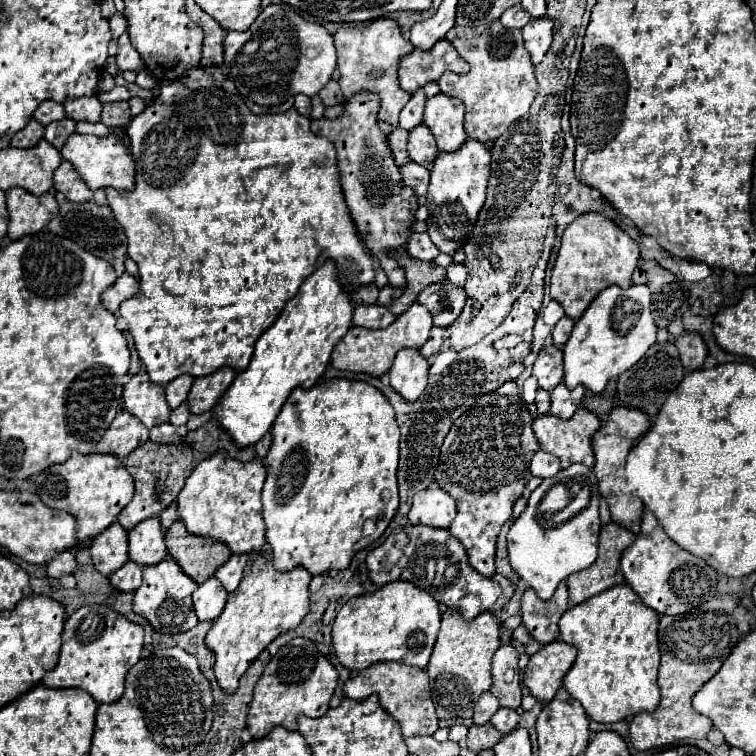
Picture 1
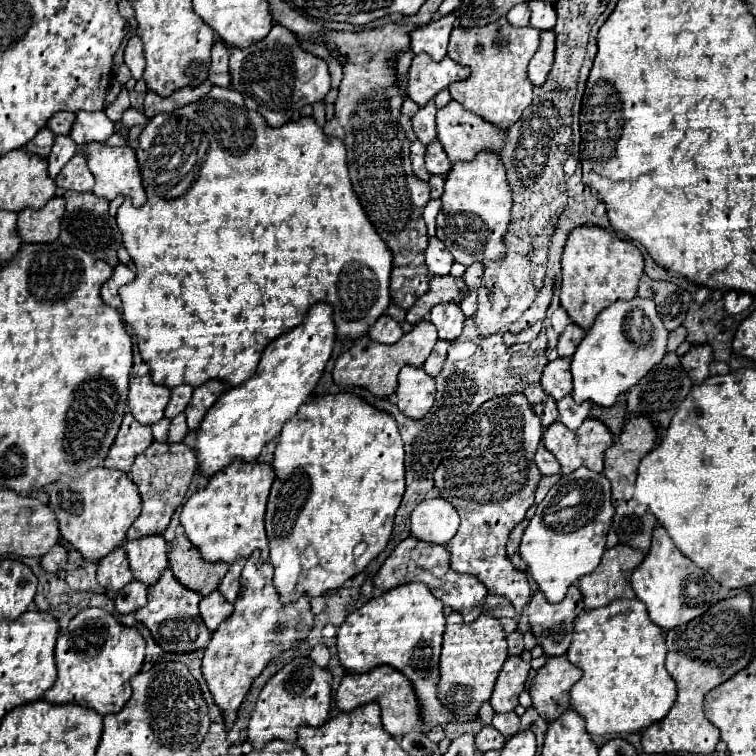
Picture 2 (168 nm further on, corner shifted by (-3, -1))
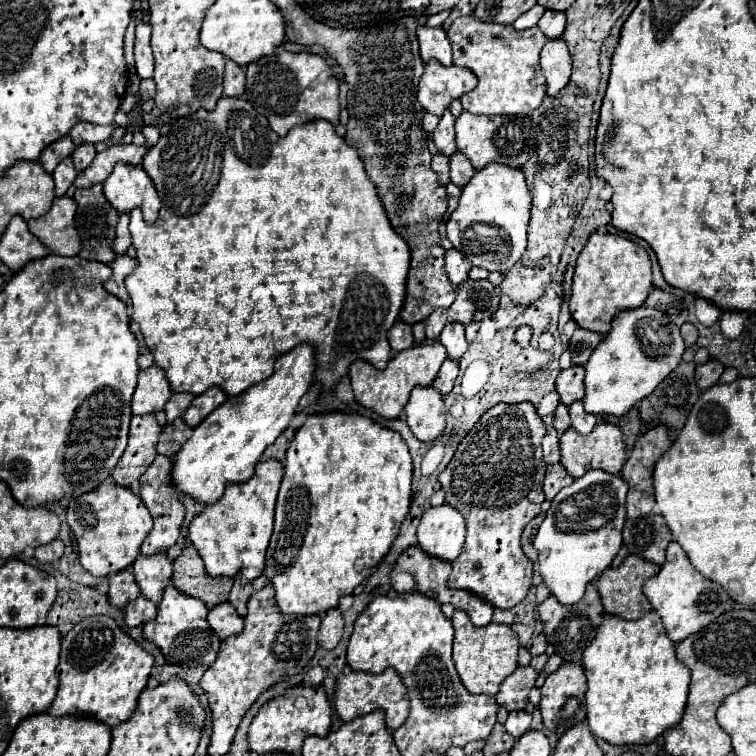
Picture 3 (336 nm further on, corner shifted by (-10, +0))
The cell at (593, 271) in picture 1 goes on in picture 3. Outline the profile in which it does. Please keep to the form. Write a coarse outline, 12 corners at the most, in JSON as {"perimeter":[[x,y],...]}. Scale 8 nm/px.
{"perimeter":[[592,233],[576,259],[570,311],[606,335],[644,305],[650,257],[620,235]]}

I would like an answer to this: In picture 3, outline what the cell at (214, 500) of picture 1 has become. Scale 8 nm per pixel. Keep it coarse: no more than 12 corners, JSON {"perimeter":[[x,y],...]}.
{"perimeter":[[260,461],[190,523],[212,577],[264,573],[284,467]]}

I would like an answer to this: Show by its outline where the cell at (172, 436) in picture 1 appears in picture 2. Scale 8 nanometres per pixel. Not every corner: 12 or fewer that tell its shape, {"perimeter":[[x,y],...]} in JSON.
{"perimeter":[[161,418],[151,424],[153,438],[157,442],[167,440],[169,420]]}

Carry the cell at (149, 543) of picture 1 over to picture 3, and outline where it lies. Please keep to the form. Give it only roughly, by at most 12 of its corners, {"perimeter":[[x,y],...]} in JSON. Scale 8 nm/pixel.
{"perimeter":[[166,553],[138,555],[132,571],[142,595],[158,605],[172,579]]}

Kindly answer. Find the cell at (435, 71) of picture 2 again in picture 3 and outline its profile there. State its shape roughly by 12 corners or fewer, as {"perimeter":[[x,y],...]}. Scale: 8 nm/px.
{"perimeter":[[424,65],[420,105],[442,115],[452,99],[476,87],[466,67]]}

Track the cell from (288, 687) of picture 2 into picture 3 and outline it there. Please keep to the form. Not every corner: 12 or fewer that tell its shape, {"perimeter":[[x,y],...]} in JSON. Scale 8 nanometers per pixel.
{"perimeter":[[296,685],[262,705],[248,729],[258,755],[300,753],[328,735],[322,685]]}

